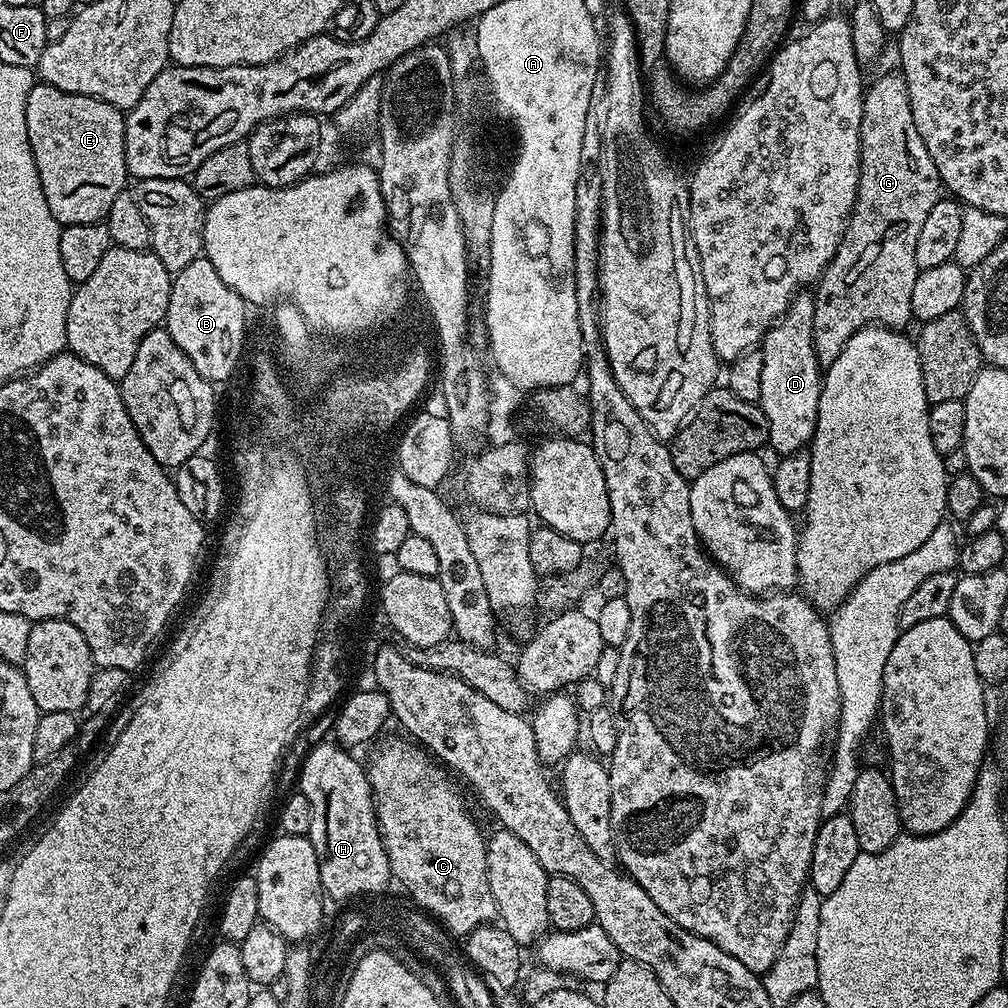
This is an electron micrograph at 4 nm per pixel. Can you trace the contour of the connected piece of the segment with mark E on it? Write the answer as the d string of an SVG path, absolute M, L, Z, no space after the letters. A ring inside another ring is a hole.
M43 82L33 83L26 98L26 134L34 154L34 166L38 166L42 194L46 194L46 206L50 206L50 214L54 214L62 226L101 223L107 217L114 198L125 191L127 184L124 183L130 180L126 166L125 119L125 113L110 106L110 102L82 94L70 94Z

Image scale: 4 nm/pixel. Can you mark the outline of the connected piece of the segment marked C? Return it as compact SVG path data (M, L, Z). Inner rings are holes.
M381 739L371 749L372 757L366 760L368 781L376 801L380 837L393 877L402 879L413 901L425 913L435 917L453 937L464 938L469 932L491 925L497 919L494 894L490 894L490 878L486 878L486 836L480 833L479 826L464 809L464 800L456 793L455 786L444 777L445 769L431 755L426 754L421 745L411 739L403 739Z

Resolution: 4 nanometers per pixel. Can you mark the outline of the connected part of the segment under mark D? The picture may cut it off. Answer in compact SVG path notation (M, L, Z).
M801 290L792 297L784 315L765 334L758 351L762 354L760 408L768 419L768 444L780 456L805 451L816 435L816 419L822 387L822 362L814 350L813 293Z

